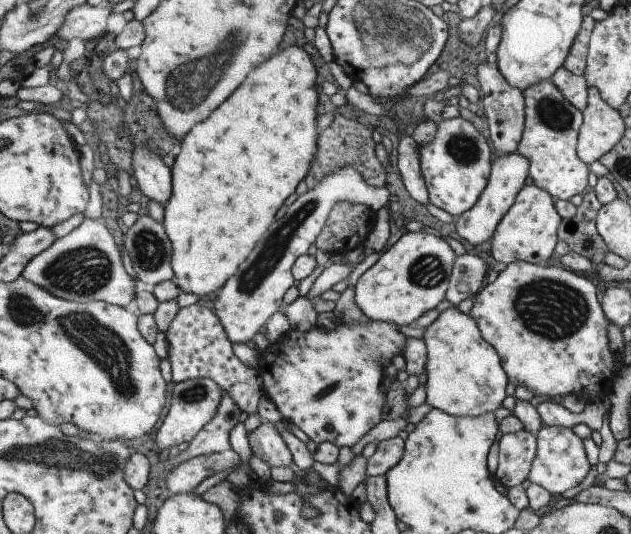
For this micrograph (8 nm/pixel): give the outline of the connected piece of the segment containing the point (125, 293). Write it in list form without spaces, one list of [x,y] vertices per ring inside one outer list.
[[[86,218],[67,236],[56,238],[46,251],[33,257],[21,276],[65,300],[100,300],[126,307],[135,298],[136,280],[124,270],[120,252],[103,221]]]

